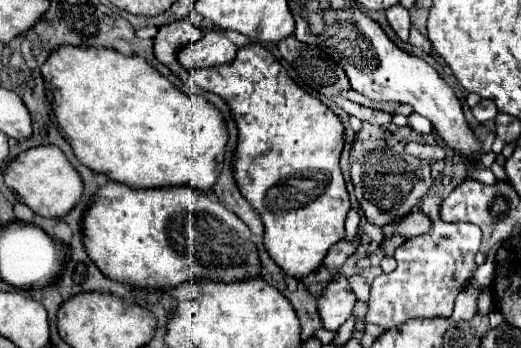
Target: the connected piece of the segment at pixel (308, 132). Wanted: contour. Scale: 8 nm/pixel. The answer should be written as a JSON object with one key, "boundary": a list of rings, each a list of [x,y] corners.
{"boundary":[[[188,17],[178,19],[174,23],[162,25],[154,37],[154,55],[156,59],[166,65],[176,77],[184,81],[194,81],[204,91],[212,91],[220,95],[234,113],[238,125],[238,143],[234,151],[234,179],[252,209],[260,213],[264,223],[264,247],[272,255],[286,275],[302,279],[310,275],[318,265],[324,261],[328,249],[344,239],[344,221],[350,211],[350,199],[344,185],[344,177],[340,171],[340,153],[342,153],[342,123],[340,119],[328,109],[320,99],[310,97],[300,85],[296,85],[286,69],[274,59],[274,55],[258,45],[248,43],[238,49],[234,63],[212,67],[212,69],[198,69],[186,71],[178,63],[178,51],[192,41],[192,29],[196,29]]]}

